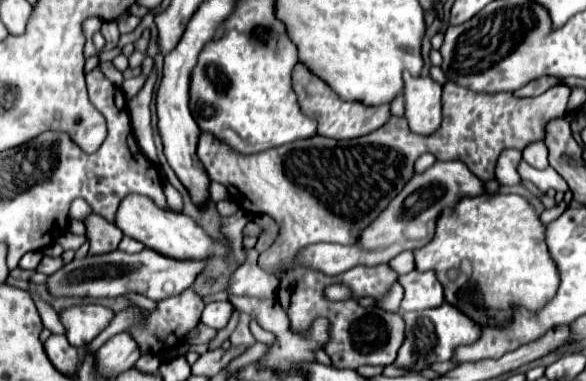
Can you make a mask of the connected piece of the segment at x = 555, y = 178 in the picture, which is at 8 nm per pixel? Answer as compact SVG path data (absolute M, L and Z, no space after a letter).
M522 161L520 167L518 167L518 173L520 173L522 179L532 181L542 193L546 193L548 189L556 189L556 191L562 191L562 193L568 191L568 183L566 183L566 181L556 173L556 169L552 169L552 167L540 171L540 169L530 167L526 161Z

